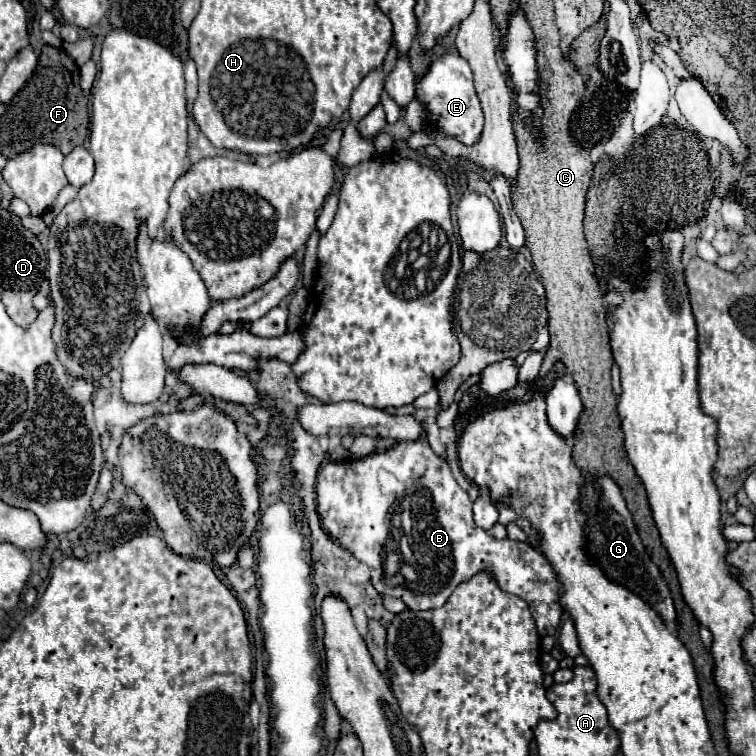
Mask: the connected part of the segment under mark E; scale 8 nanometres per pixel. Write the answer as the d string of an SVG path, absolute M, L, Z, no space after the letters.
M444 54L434 60L430 72L416 84L416 98L428 108L428 124L444 130L448 136L456 136L466 146L478 142L484 114L474 92L472 70L464 58L458 54Z

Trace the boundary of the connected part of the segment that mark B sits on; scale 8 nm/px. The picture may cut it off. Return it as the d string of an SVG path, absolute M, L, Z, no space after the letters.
M426 434L420 436L420 440L400 440L394 448L374 452L366 458L324 464L318 470L316 494L322 528L350 550L352 556L372 568L372 586L380 594L400 598L410 610L432 610L444 606L460 582L472 578L480 570L490 570L502 590L528 602L540 636L556 634L562 618L558 602L560 584L548 560L530 542L496 540L486 534L486 530L476 528L472 520L472 500L454 480L448 462L430 448Z

